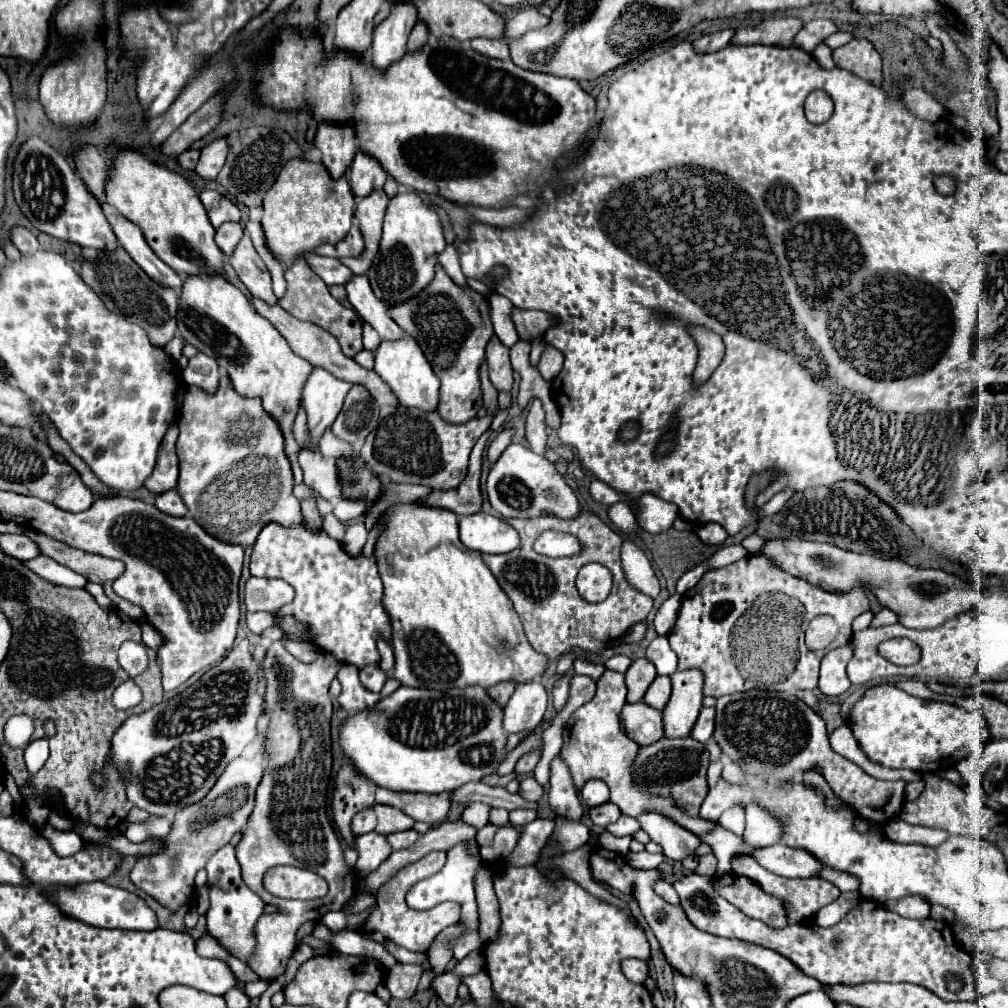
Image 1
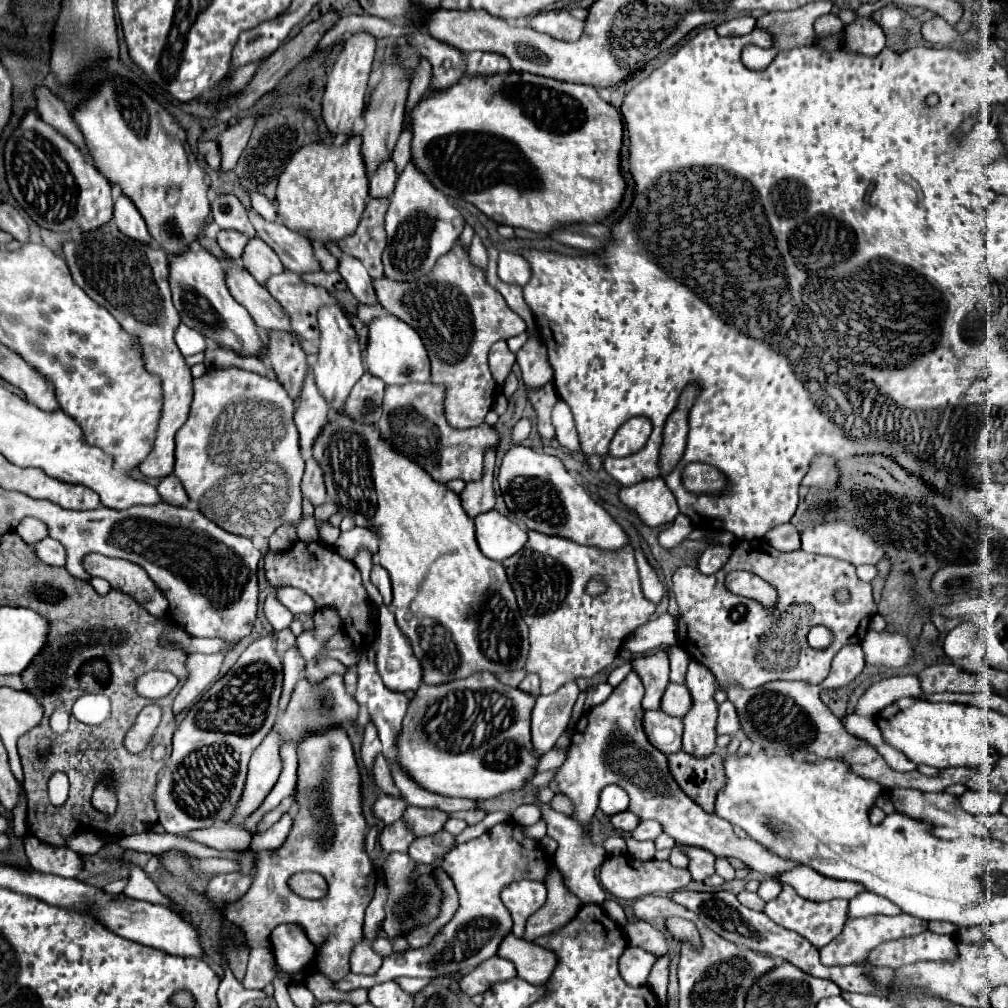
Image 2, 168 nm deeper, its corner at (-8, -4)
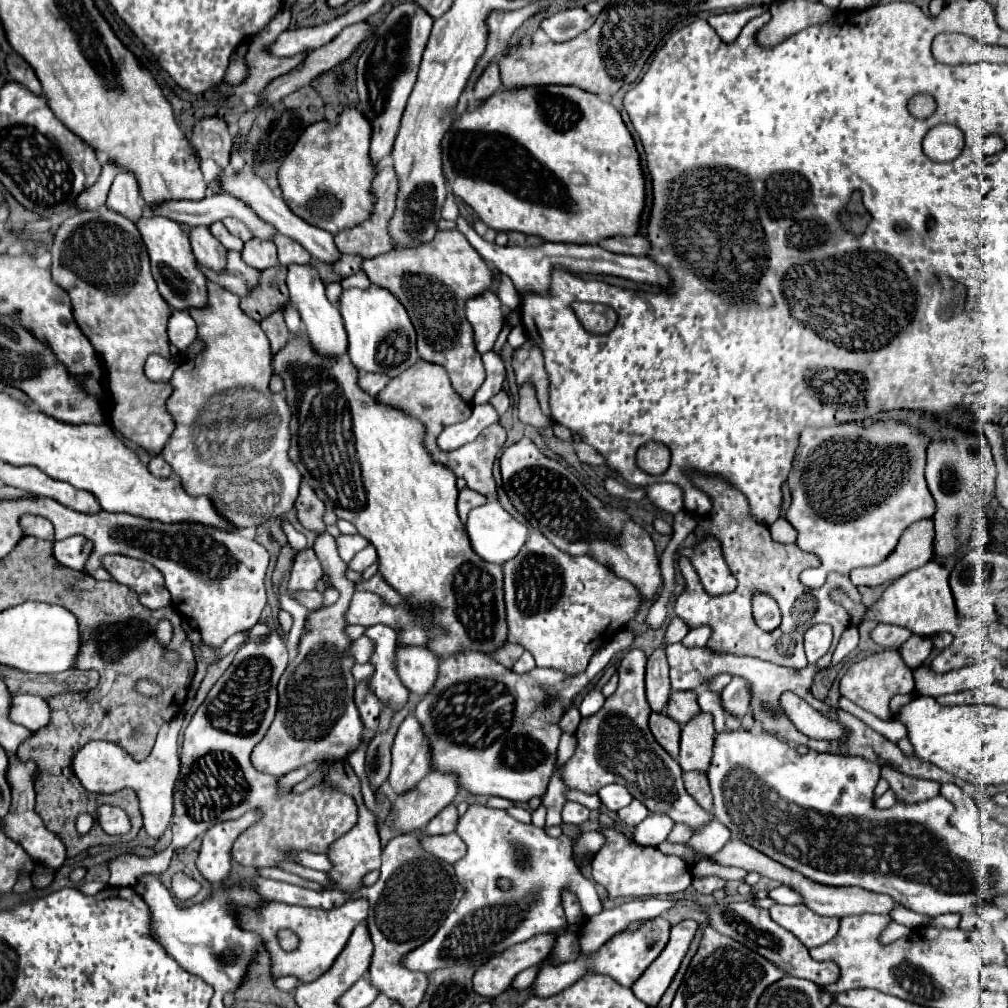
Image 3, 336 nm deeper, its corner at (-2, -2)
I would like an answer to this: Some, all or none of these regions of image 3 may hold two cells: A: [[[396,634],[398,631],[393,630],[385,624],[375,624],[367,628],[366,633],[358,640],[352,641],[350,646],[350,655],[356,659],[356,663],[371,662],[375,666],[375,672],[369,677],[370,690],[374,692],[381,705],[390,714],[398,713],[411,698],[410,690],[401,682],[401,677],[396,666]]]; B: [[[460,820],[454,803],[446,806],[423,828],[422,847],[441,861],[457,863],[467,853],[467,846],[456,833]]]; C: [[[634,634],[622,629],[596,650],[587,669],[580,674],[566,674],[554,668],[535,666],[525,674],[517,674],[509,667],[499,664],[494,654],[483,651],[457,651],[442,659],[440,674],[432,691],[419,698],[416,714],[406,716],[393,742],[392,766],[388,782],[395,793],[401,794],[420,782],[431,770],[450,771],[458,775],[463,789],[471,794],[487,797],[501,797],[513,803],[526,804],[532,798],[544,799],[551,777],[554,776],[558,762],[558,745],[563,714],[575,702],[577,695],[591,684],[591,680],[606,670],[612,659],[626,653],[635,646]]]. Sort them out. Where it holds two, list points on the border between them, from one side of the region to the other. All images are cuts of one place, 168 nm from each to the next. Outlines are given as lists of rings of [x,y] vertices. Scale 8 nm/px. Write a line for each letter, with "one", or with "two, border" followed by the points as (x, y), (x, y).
A: two, border (364, 636), (374, 644), (374, 650), (368, 661)
B: two, border (455, 832), (439, 834), (424, 835)
C: two, border (415, 714), (430, 742), (434, 768)

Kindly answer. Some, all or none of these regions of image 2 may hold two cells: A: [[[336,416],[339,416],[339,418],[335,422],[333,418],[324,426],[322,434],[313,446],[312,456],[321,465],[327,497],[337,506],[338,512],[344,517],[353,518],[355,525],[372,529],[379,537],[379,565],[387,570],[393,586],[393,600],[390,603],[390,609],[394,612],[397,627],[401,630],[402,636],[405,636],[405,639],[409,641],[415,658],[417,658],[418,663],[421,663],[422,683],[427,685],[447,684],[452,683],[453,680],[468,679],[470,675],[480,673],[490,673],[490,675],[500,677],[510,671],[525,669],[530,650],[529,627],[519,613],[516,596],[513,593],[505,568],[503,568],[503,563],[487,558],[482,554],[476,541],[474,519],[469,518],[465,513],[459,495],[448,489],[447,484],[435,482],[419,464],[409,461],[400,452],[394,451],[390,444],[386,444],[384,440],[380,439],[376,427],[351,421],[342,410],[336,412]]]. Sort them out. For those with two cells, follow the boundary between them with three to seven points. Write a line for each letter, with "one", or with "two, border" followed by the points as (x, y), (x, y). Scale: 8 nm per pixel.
A: one

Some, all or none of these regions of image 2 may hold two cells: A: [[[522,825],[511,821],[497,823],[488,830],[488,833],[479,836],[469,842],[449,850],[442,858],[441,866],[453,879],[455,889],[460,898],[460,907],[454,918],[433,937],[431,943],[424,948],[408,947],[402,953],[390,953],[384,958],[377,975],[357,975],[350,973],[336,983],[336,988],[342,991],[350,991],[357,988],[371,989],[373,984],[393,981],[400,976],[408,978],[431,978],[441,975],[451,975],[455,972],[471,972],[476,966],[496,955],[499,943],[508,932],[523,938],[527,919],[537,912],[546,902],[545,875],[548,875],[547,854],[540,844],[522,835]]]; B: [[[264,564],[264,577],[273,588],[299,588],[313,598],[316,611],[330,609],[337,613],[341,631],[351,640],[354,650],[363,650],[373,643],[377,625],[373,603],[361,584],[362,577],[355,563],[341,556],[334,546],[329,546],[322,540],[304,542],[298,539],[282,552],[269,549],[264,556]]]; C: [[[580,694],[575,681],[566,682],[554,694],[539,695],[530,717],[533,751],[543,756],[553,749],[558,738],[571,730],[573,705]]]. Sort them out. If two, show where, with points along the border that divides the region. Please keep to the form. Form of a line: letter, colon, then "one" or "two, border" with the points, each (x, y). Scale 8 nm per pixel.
A: two, border (543, 883), (522, 878), (501, 889), (500, 899), (510, 914), (512, 931)
B: one
C: one

